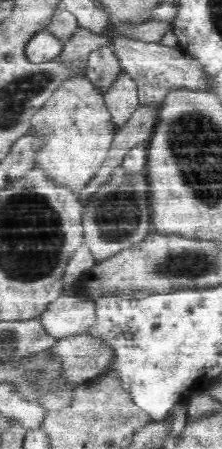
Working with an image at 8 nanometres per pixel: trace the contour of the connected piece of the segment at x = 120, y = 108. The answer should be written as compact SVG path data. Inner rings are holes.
M124 72L116 79L109 97L112 116L120 119L123 124L128 121L130 114L139 102L137 84Z

